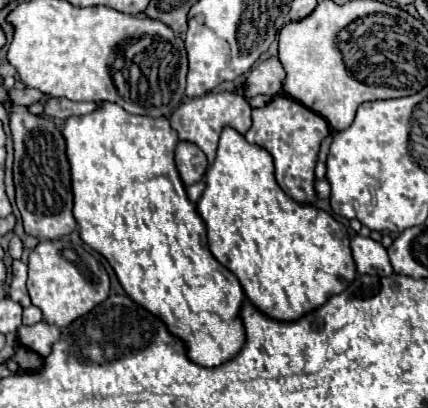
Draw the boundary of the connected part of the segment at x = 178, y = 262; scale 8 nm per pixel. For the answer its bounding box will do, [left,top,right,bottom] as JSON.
[62,102,246,366]

